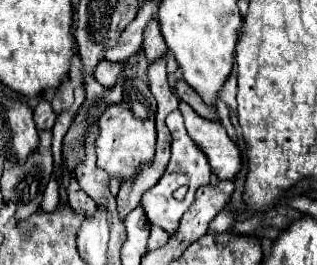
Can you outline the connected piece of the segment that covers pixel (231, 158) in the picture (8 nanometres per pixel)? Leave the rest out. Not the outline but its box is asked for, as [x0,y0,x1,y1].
[179,101,241,179]

